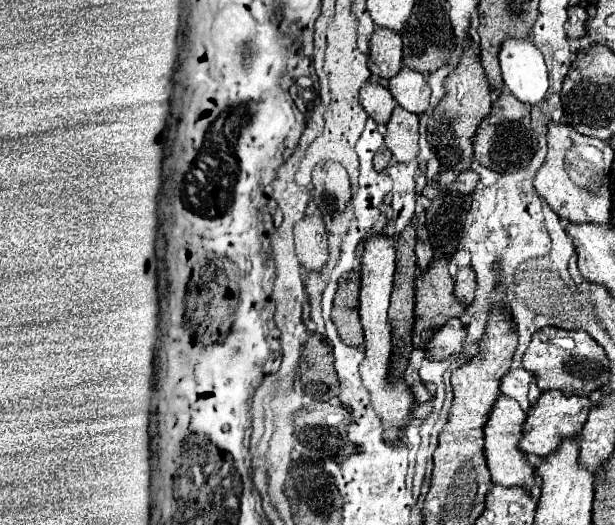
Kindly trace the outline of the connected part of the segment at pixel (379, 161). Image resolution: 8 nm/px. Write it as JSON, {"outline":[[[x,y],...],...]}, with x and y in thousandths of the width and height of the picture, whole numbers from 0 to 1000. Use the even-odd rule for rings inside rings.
{"outline":[[[621,280],[621,284],[608,295],[608,322],[611,322],[611,326],[628,322],[628,318],[634,314],[634,303],[637,303],[637,291],[631,291],[631,284]]]}

